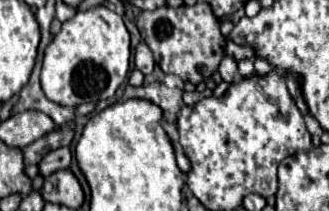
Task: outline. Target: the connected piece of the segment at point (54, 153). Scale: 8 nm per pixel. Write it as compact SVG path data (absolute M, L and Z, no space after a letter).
M57 148L57 150L51 150L41 162L39 162L39 170L43 176L49 176L57 170L63 170L63 168L69 168L71 164L71 152L69 148Z

